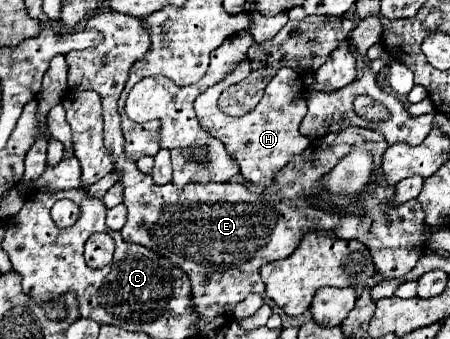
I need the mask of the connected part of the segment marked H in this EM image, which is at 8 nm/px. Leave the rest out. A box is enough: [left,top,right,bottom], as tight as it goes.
[195,60,311,188]

